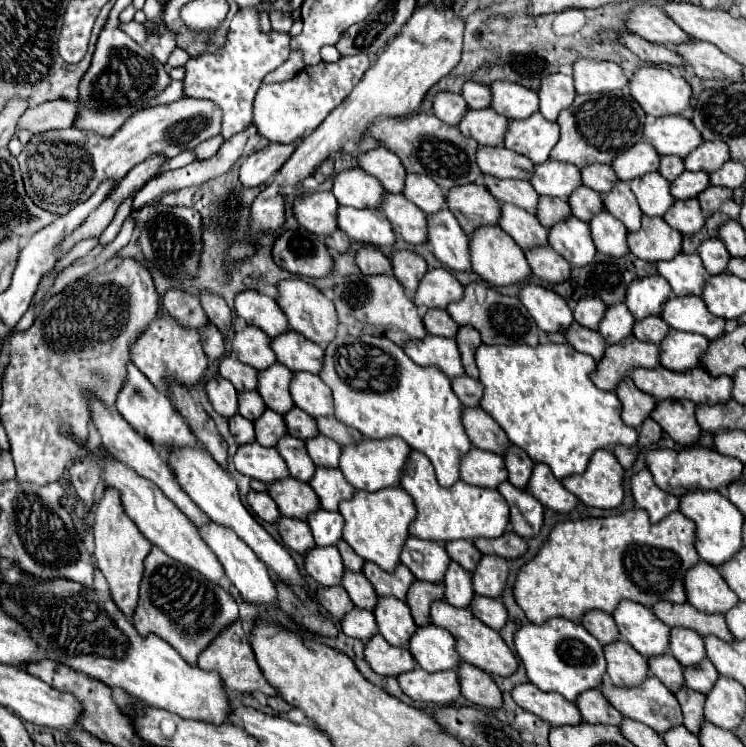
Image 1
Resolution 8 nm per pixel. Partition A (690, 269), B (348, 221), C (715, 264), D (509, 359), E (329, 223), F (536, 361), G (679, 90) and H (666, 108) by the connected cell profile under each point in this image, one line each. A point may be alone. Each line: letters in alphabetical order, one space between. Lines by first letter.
A
B
C
D F
E
G H

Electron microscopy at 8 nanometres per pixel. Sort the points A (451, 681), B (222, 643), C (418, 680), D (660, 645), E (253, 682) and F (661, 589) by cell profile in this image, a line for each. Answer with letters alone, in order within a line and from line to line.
A C
B E
D
F

